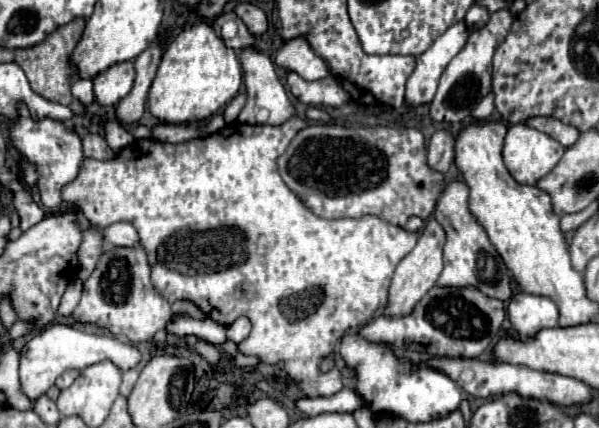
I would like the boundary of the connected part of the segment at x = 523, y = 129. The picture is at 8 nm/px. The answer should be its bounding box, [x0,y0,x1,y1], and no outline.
[503,123,565,185]

